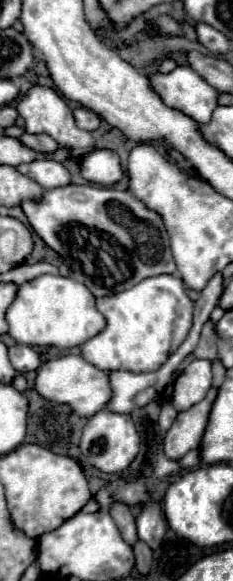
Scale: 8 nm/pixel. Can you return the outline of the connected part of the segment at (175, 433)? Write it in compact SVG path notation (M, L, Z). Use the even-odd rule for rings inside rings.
M211 387L203 401L195 403L191 409L181 411L177 415L177 419L173 421L173 425L167 431L165 441L163 441L165 455L169 459L181 459L187 451L201 445L201 437L203 437L215 397L217 397L217 389Z

